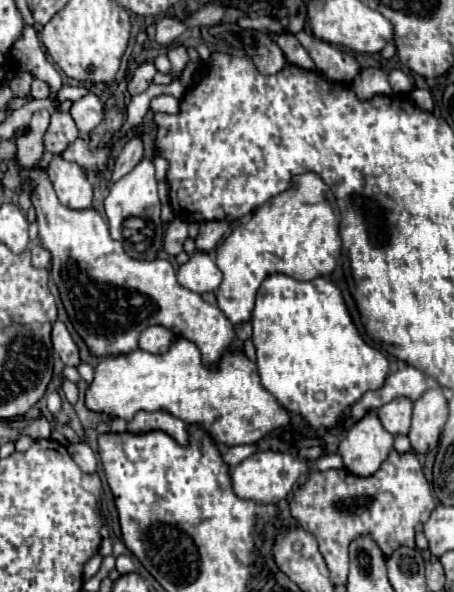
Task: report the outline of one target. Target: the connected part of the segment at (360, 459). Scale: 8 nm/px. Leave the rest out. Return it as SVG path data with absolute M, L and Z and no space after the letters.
M366 414L358 420L340 442L340 456L348 472L368 478L380 470L392 452L394 436L388 434L376 414Z

